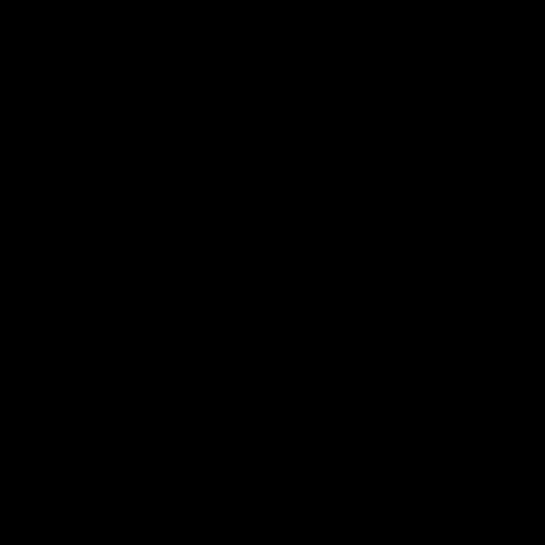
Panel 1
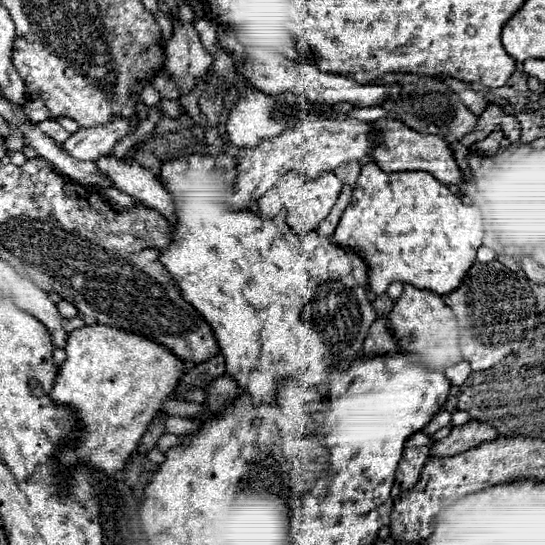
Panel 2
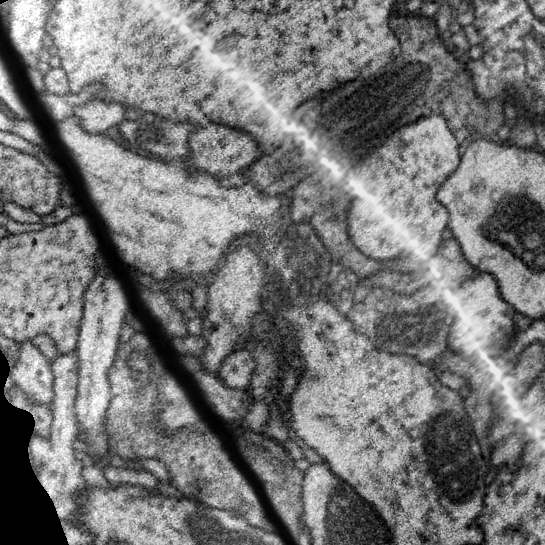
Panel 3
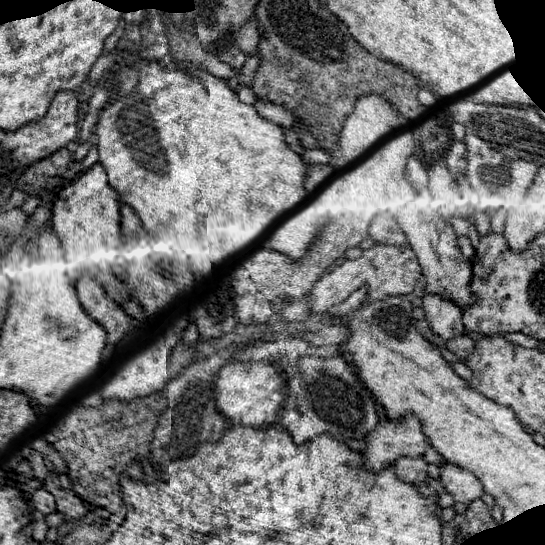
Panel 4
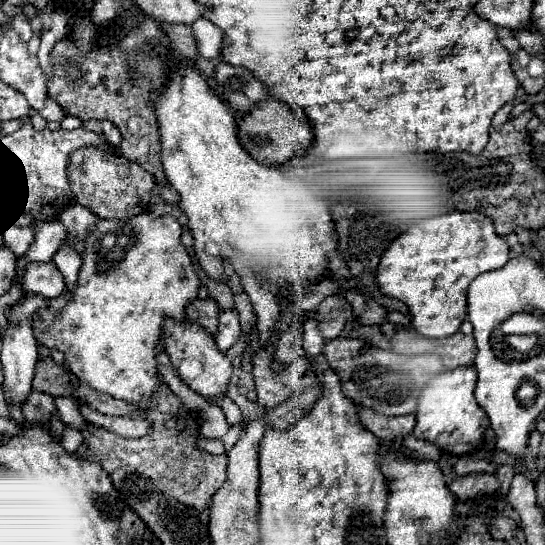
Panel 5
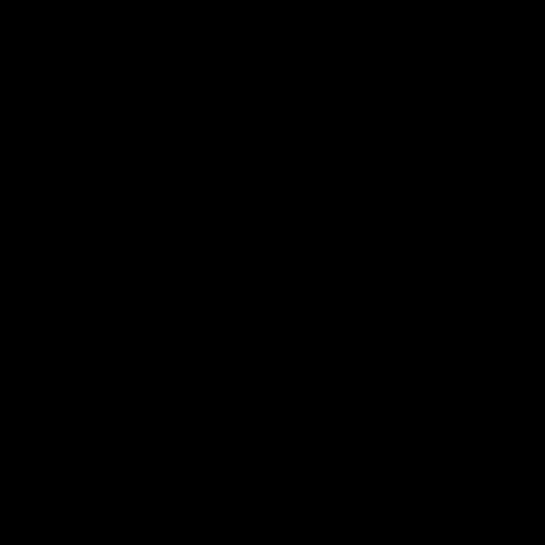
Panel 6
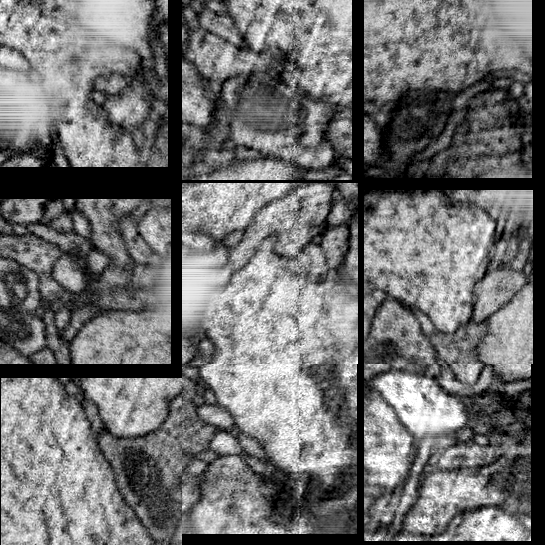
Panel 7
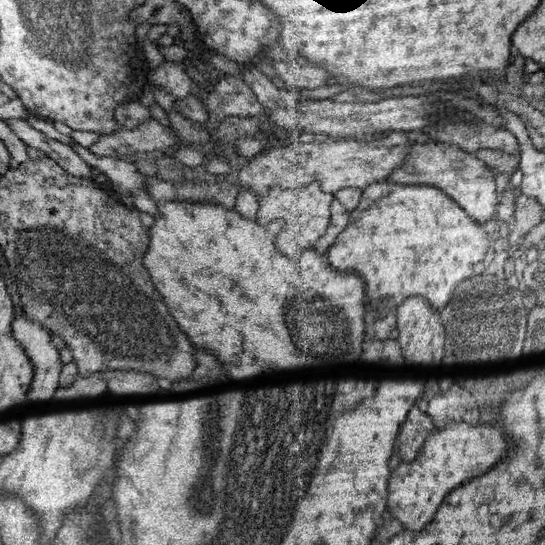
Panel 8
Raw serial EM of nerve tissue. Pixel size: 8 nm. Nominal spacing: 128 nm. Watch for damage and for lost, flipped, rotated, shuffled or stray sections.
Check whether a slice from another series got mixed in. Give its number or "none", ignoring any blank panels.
none

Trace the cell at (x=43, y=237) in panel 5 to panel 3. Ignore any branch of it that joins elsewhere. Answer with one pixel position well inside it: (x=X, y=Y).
(x=59, y=469)

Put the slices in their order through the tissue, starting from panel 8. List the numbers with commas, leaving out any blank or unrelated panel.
8, 2, 7, 4, 3, 5

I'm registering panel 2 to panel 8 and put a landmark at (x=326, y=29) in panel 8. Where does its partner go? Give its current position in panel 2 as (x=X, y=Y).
(x=339, y=7)

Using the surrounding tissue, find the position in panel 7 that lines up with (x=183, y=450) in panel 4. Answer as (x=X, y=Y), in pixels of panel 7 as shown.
(x=409, y=108)

